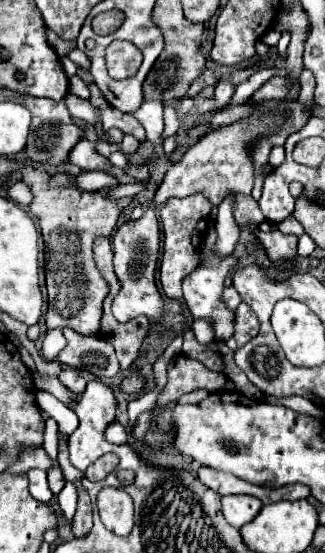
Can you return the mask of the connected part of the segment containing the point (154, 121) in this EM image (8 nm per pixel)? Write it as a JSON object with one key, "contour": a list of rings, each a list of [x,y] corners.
{"contour":[[[145,101],[139,105],[139,111],[131,113],[147,131],[147,139],[151,139],[155,143],[155,151],[161,151],[161,133],[163,133],[163,105],[161,103],[153,103],[153,101]]]}

